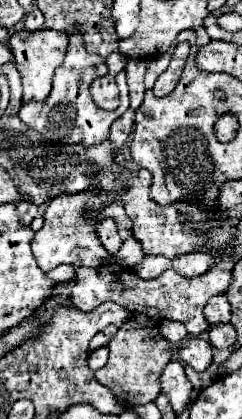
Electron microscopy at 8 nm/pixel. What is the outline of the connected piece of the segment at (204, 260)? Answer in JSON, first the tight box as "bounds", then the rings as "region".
{"bounds":[180,252,214,278],"region":[[[192,252],[186,256],[180,256],[180,274],[186,278],[194,278],[204,274],[214,264],[214,258],[204,252]]]}

